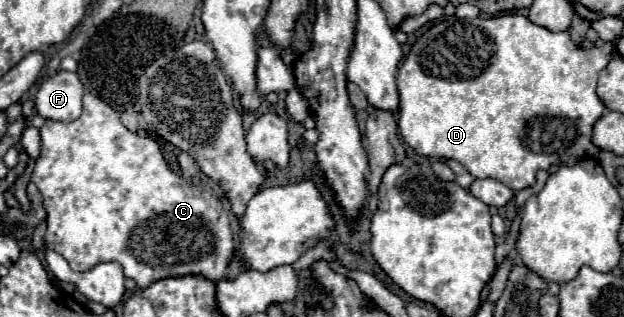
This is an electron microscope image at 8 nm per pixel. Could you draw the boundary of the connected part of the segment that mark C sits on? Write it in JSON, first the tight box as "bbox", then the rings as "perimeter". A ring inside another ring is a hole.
{"bbox":[32,92,234,288],"perimeter":[[[86,92],[84,98],[82,98],[82,114],[80,114],[80,118],[76,118],[76,120],[72,120],[68,124],[44,122],[44,126],[40,128],[40,144],[42,144],[42,150],[40,150],[40,156],[34,162],[32,182],[38,186],[38,190],[40,190],[42,198],[44,198],[46,224],[48,224],[44,240],[46,240],[46,246],[50,250],[62,254],[68,260],[72,270],[84,272],[84,270],[90,270],[96,264],[102,264],[102,262],[118,262],[124,268],[124,276],[132,278],[138,288],[148,288],[152,282],[160,280],[160,278],[180,276],[180,274],[204,274],[204,278],[212,278],[214,282],[218,282],[218,280],[222,280],[226,276],[226,268],[228,268],[228,262],[230,262],[232,252],[234,252],[234,234],[232,234],[232,228],[230,228],[228,212],[222,208],[222,204],[214,196],[210,196],[208,192],[198,190],[196,186],[188,184],[182,176],[174,174],[168,168],[158,144],[148,136],[138,136],[138,134],[130,132],[120,122],[118,110],[110,108],[98,96]]]}

